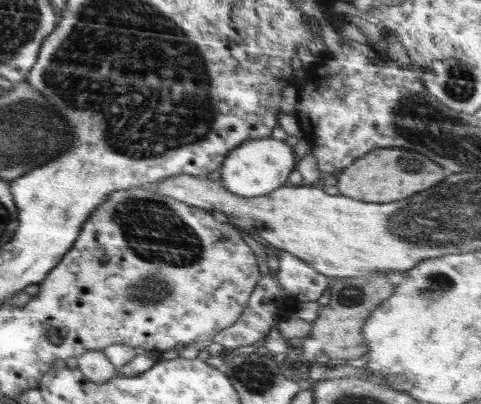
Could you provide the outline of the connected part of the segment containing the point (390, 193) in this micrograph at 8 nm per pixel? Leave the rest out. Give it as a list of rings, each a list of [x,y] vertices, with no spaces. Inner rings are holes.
[[[377,148],[357,158],[353,164],[337,174],[340,194],[363,202],[389,203],[413,196],[421,190],[427,190],[441,182],[447,176],[447,170],[433,164],[427,156],[405,150],[405,148]]]

